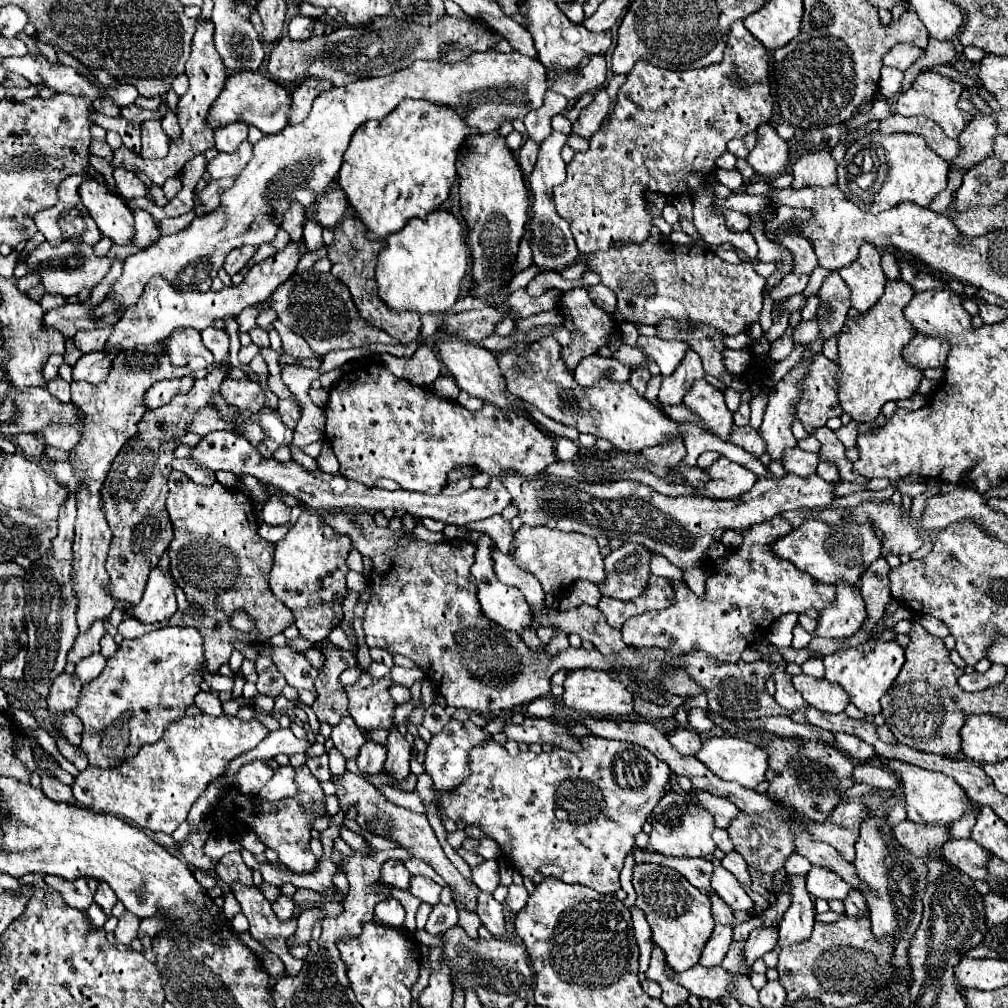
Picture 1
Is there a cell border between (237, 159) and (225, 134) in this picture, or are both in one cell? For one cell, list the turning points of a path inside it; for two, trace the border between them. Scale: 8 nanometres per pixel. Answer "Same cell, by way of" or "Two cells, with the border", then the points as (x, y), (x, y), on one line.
Two cells, with the border (219, 152), (231, 153), (232, 151), (238, 149), (239, 144), (242, 143), (243, 140), (246, 140), (248, 138)

